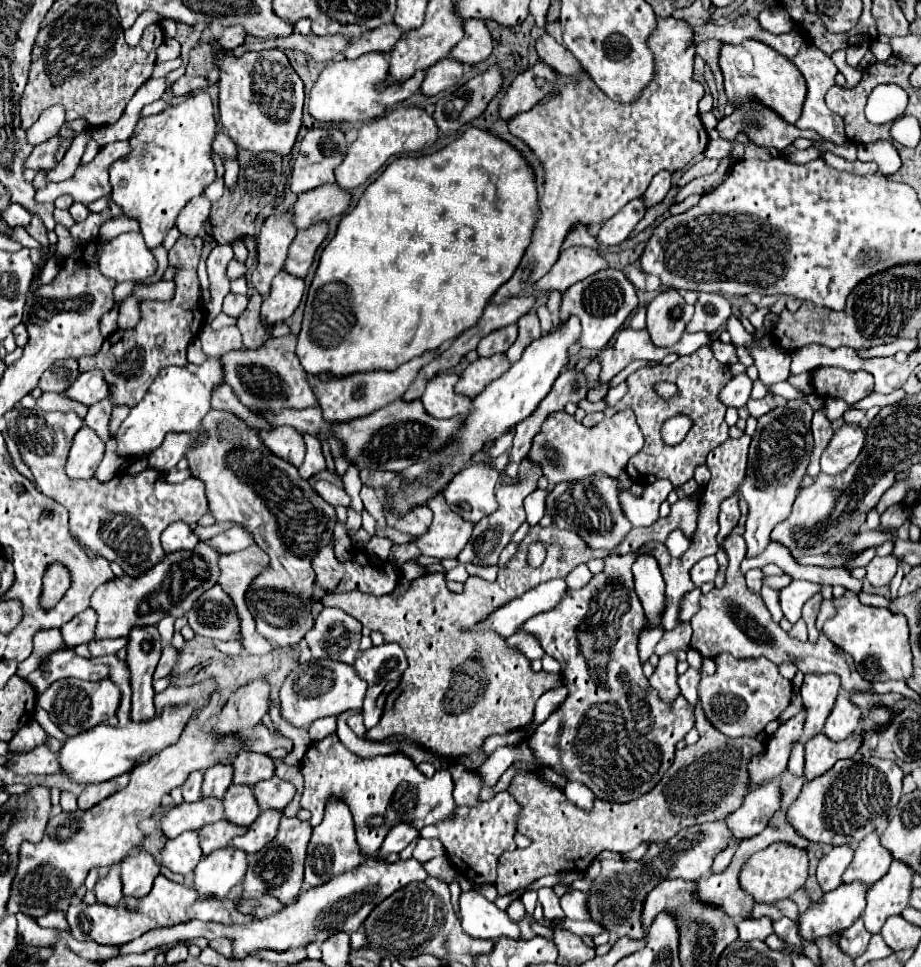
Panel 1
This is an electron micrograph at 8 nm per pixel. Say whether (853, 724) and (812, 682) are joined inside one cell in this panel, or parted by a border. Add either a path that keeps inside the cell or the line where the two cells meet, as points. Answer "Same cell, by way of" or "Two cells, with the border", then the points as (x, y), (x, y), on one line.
Two cells, with the border (823, 731), (825, 723), (827, 722), (827, 719), (829, 718), (829, 715), (831, 714), (833, 707), (835, 706), (838, 694), (841, 693)

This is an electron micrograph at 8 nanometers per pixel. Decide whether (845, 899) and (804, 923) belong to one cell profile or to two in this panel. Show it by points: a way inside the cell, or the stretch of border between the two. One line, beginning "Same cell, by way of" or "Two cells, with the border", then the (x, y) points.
Same cell, by way of (827, 913)

